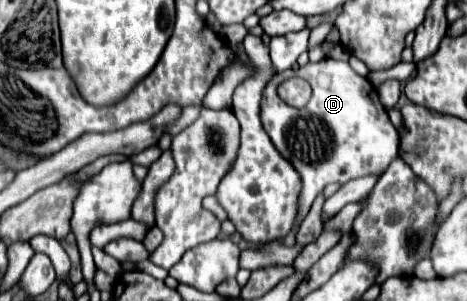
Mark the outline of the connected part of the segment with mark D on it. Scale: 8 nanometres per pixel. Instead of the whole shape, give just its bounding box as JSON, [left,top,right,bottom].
[260,57,398,245]

